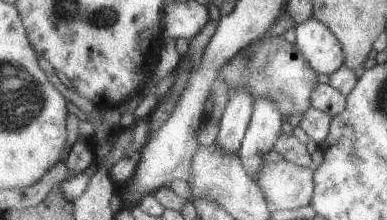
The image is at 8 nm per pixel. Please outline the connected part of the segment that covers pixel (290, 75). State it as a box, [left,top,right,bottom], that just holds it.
[215,37,319,117]

